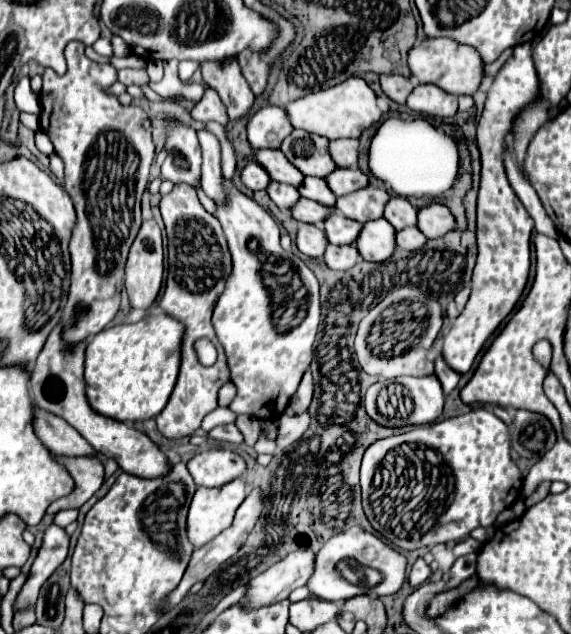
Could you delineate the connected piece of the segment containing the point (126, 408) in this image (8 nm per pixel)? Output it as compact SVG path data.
M148 314L136 324L110 326L86 348L86 394L90 406L120 422L154 418L166 406L178 378L184 324L170 314Z

